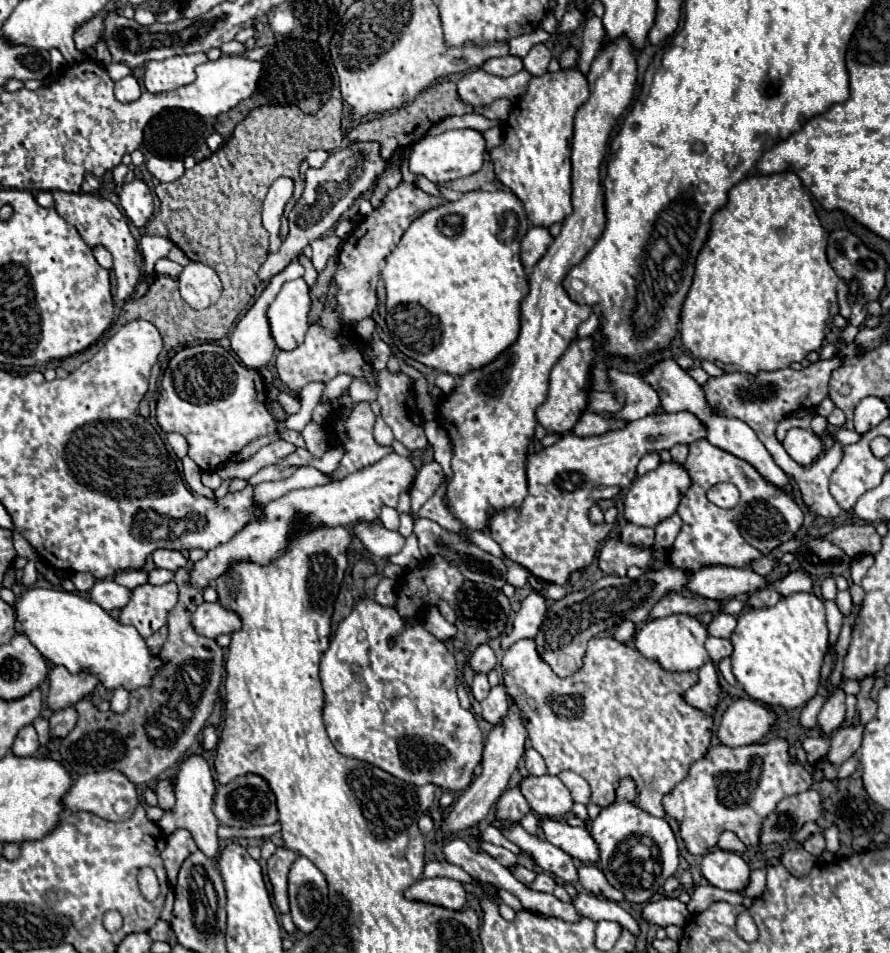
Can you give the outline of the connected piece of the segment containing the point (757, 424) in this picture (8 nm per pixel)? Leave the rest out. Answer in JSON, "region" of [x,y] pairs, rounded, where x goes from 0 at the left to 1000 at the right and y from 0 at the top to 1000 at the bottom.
{"region":[[[937,373],[935,377],[928,379],[917,379],[901,389],[892,387],[876,387],[876,389],[854,389],[849,393],[838,393],[838,391],[813,391],[811,396],[798,396],[791,404],[789,410],[793,414],[793,423],[807,431],[811,438],[825,438],[836,444],[840,444],[852,461],[861,467],[870,484],[874,486],[874,463],[865,463],[865,448],[872,448],[874,442],[885,438],[888,433],[894,433],[899,429],[910,429],[917,427],[926,414],[924,410],[930,412],[930,400],[937,387],[946,383],[946,375]]]}

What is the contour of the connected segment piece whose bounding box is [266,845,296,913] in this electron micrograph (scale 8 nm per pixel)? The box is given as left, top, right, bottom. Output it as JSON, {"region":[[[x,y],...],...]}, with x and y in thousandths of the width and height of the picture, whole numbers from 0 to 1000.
{"region":[[[315,887],[308,897],[299,903],[299,912],[301,912],[301,922],[306,927],[306,937],[308,937],[308,945],[315,954],[315,958],[326,956],[324,954],[324,933],[321,933],[321,924],[324,924],[324,914],[328,910],[333,901],[333,895],[319,887]]]}

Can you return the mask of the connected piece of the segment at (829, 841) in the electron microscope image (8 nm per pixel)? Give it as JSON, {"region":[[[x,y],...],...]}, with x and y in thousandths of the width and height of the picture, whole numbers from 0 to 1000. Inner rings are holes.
{"region":[[[939,866],[928,870],[926,872],[926,878],[928,881],[928,892],[935,896],[939,896],[944,890],[944,882],[943,882],[943,872]]]}

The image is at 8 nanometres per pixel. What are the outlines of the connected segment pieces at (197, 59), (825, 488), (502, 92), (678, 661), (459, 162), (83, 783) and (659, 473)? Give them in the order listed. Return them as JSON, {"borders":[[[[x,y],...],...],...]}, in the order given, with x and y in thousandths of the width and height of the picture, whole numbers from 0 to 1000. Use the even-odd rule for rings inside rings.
{"borders":[[[[231,56],[198,58],[191,62],[184,62],[184,64],[166,64],[162,89],[171,98],[193,95],[193,93],[213,89],[220,83],[218,70],[225,66],[231,66],[231,64],[234,64]]],[[[937,467],[928,480],[921,480],[909,490],[899,490],[890,482],[881,482],[879,492],[894,503],[894,507],[903,528],[917,538],[926,542],[944,540],[944,530],[933,519],[931,503],[935,494],[942,490],[946,482],[946,469]]],[[[533,72],[512,87],[515,102],[533,114],[551,110],[557,104],[582,106],[593,95],[596,81],[593,75],[582,75],[575,81],[557,81],[542,72]]],[[[751,645],[744,650],[726,652],[712,664],[712,679],[721,689],[737,694],[744,702],[755,704],[755,706],[771,706],[771,704],[784,704],[787,698],[798,694],[798,689],[791,681],[793,668],[796,668],[793,658],[782,647],[778,647],[778,645]]],[[[508,135],[490,144],[476,144],[472,150],[467,150],[458,167],[458,177],[465,184],[476,184],[485,192],[501,192],[535,182],[544,171],[544,158],[546,158],[546,148],[537,137]]],[[[117,807],[88,815],[79,832],[74,832],[72,845],[79,851],[101,851],[121,861],[140,861],[155,845],[155,832],[153,832],[153,824],[139,811],[135,811],[133,807]]],[[[757,484],[744,486],[739,492],[726,496],[721,501],[715,501],[701,524],[703,547],[719,551],[719,553],[737,553],[742,547],[746,547],[760,538],[760,532],[762,532],[766,519],[773,515],[773,509],[775,509],[775,501],[773,501],[771,492],[766,488],[760,488]]]]}

